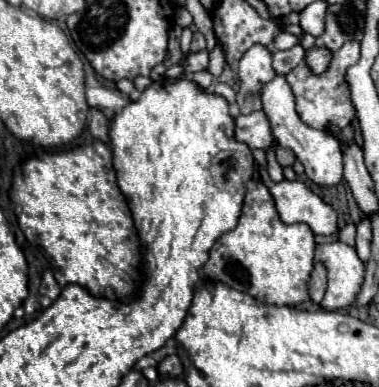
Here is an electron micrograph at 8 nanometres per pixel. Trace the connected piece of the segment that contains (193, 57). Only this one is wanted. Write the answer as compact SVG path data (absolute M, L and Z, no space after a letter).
M203 51L203 53L189 53L189 57L187 57L187 71L189 71L189 73L205 71L207 65L209 65L209 55L207 55L207 51Z

